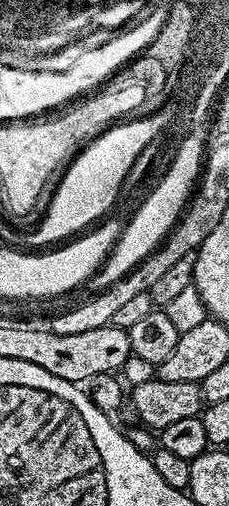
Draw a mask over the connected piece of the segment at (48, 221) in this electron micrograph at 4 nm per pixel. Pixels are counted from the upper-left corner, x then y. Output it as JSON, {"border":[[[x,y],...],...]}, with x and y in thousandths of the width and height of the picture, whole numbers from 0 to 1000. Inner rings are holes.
{"border":[[[677,233],[576,253],[555,241],[524,241],[402,277],[271,342],[271,356],[236,379],[205,419],[170,447],[100,470],[105,488],[188,490],[323,468],[341,458],[384,453],[445,433],[502,403],[511,383],[568,350],[581,320],[633,289],[672,281],[677,259],[694,261],[703,243]]]}

